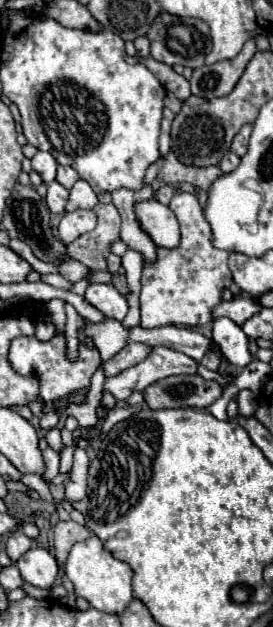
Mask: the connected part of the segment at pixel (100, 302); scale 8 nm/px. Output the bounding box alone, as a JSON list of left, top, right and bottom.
[84,285,128,321]

